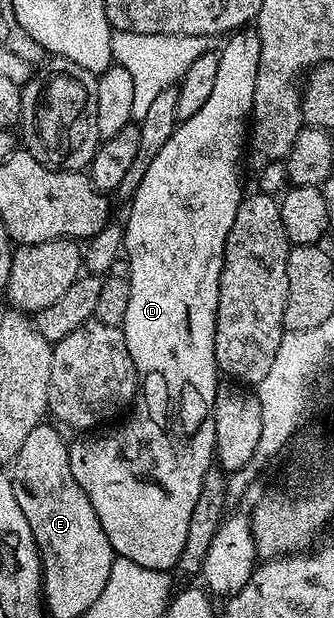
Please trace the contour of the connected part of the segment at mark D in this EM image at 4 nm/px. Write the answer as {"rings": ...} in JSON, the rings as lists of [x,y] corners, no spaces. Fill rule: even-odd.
{"rings":[[[243,28],[233,31],[223,42],[226,43],[223,44],[222,50],[220,46],[217,51],[218,67],[212,96],[208,96],[207,102],[200,108],[200,112],[196,112],[196,116],[181,119],[175,126],[168,144],[164,144],[164,148],[156,152],[156,160],[148,164],[148,172],[144,172],[144,180],[140,180],[134,197],[129,199],[130,215],[124,218],[124,261],[130,265],[132,296],[128,296],[128,312],[124,312],[120,329],[126,336],[128,352],[132,356],[134,366],[141,375],[140,393],[133,407],[134,415],[123,426],[111,425],[97,432],[82,432],[75,437],[78,438],[75,442],[69,443],[72,476],[76,484],[84,488],[88,500],[92,500],[92,508],[96,508],[96,516],[100,516],[100,528],[104,528],[104,536],[108,536],[108,544],[113,548],[115,555],[132,560],[134,564],[144,564],[144,568],[167,572],[173,571],[177,561],[180,560],[188,535],[188,524],[192,521],[192,508],[196,508],[196,500],[200,496],[200,484],[204,484],[204,472],[208,472],[215,461],[214,405],[217,402],[217,390],[220,385],[220,371],[214,347],[218,281],[220,272],[224,268],[224,248],[228,240],[228,232],[232,228],[232,220],[236,220],[236,212],[244,197],[242,182],[238,179],[238,161],[241,160],[242,154],[244,158],[244,143],[248,138],[248,119],[254,108],[256,72],[260,64],[260,36],[257,29]]]}

